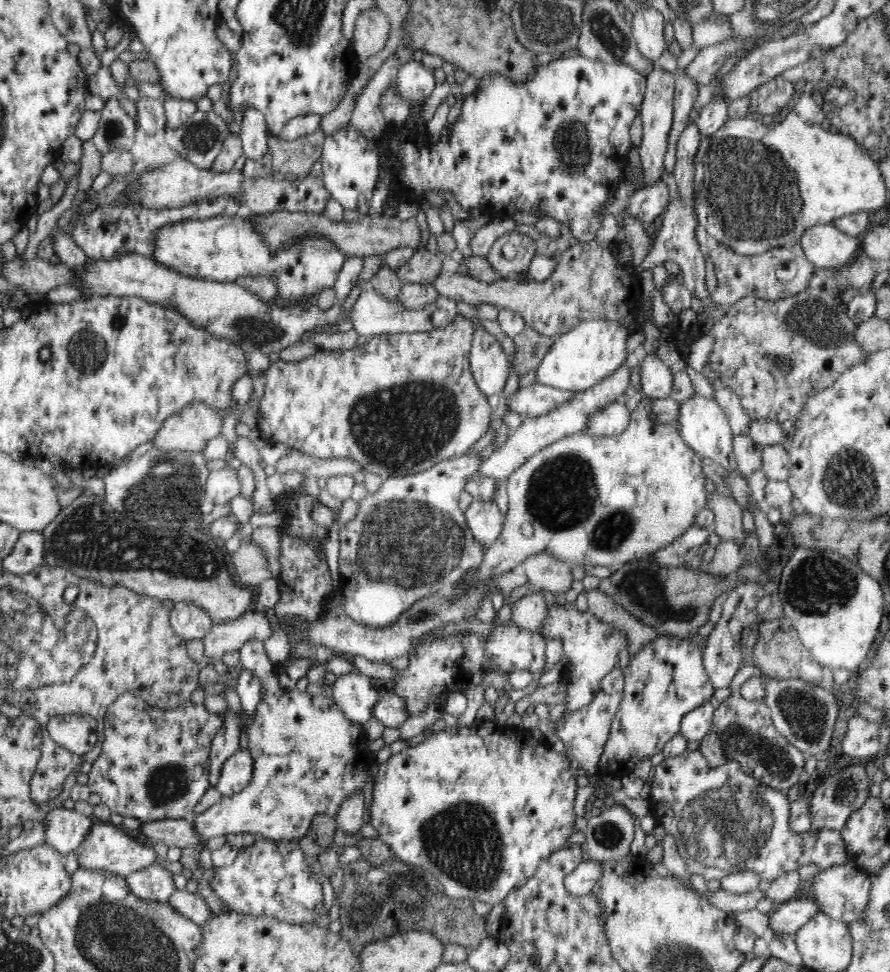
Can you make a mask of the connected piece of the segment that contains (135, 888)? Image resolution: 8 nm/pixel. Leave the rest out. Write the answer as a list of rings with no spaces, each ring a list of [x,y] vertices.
[[[159,861],[124,878],[135,896],[144,901],[162,903],[168,902],[177,890],[172,875]]]

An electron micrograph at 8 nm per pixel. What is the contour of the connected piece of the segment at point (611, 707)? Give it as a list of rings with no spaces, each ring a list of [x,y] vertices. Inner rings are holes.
[[[612,669],[603,679],[600,692],[585,706],[575,711],[566,713],[557,721],[558,738],[570,748],[573,758],[578,760],[579,766],[588,772],[588,775],[599,770],[598,762],[604,750],[604,744],[608,740],[612,718],[619,710],[623,696],[623,672],[620,669]]]

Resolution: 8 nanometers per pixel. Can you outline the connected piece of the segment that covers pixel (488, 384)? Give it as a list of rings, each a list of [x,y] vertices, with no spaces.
[[[483,326],[479,327],[473,332],[469,354],[474,380],[486,397],[502,392],[510,378],[508,356],[496,338],[493,332],[488,333]]]

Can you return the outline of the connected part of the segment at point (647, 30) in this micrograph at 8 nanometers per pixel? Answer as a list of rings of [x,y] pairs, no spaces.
[[[642,8],[633,13],[632,36],[639,52],[652,63],[658,63],[666,48],[664,17],[659,10]]]

